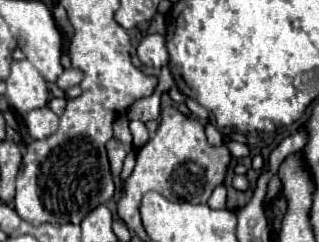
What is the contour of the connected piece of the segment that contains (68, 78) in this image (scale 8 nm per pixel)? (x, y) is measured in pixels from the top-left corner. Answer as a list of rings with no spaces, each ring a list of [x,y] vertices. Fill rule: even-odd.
[[[67,68],[67,70],[65,70],[61,76],[59,76],[57,86],[59,86],[61,90],[69,90],[71,86],[79,84],[79,82],[81,82],[81,78],[83,78],[81,70],[77,70],[77,68]]]

